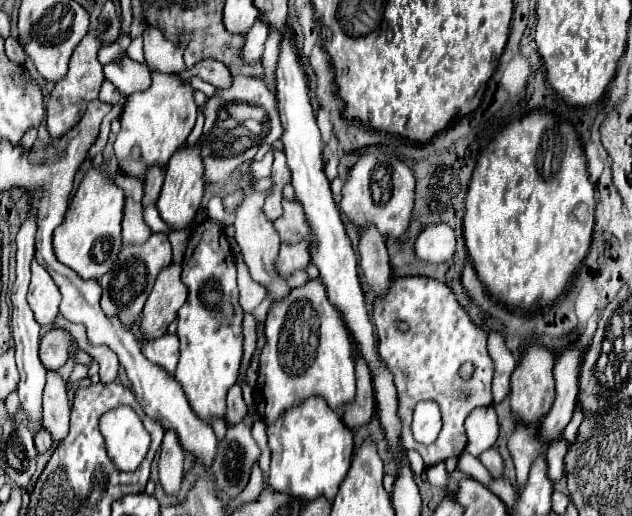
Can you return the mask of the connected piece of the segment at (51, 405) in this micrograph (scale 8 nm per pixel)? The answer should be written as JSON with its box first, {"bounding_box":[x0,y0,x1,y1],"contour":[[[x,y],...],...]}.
{"bounding_box":[42,372,70,442],"contour":[[[48,372],[42,396],[42,424],[50,430],[54,442],[68,434],[68,420],[70,404],[66,406],[66,384],[58,372]]]}

